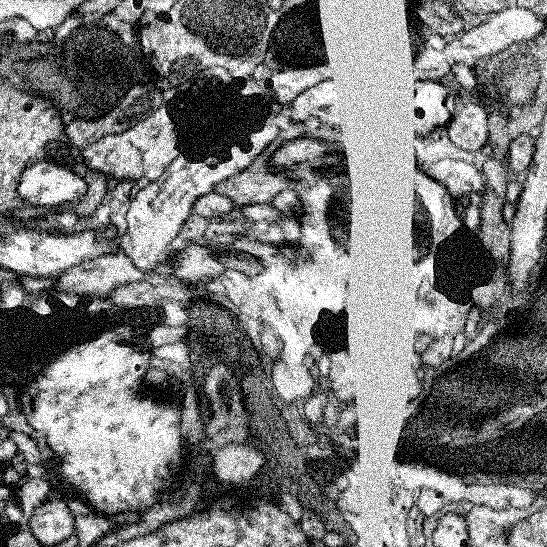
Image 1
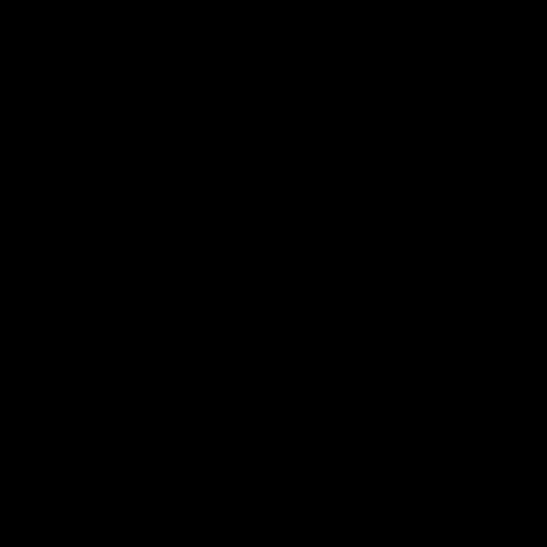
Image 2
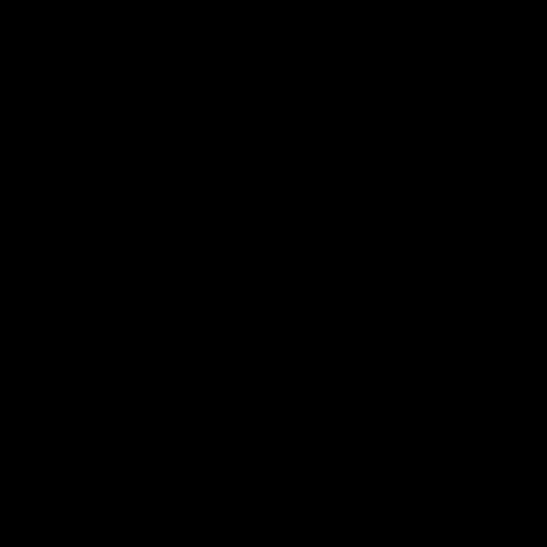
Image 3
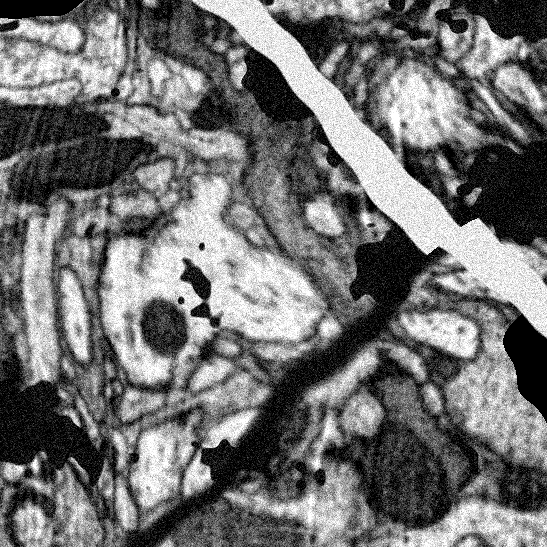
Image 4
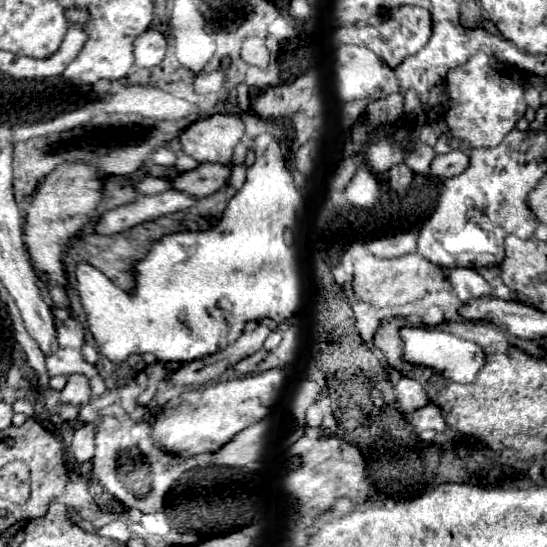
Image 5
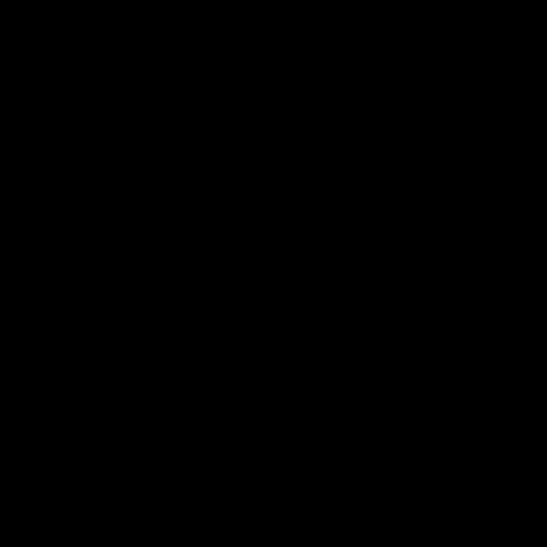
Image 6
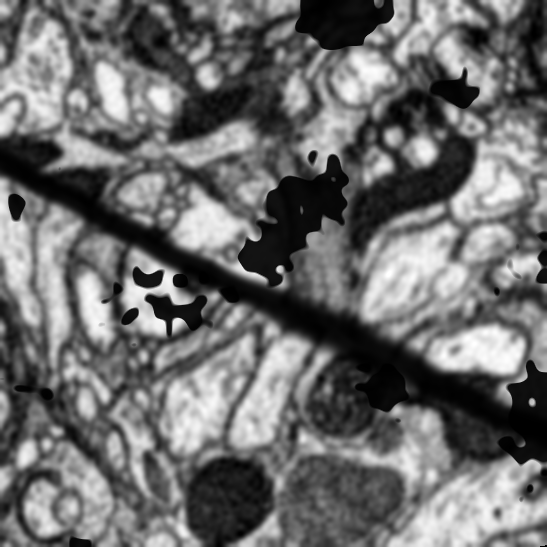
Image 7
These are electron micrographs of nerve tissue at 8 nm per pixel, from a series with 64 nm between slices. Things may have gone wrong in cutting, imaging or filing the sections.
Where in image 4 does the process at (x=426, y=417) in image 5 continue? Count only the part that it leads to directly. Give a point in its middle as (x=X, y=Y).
(x=433, y=398)

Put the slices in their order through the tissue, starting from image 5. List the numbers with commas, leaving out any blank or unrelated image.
5, 7, 4, 1

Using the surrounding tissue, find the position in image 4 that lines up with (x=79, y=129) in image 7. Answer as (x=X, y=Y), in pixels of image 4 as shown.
(x=121, y=109)

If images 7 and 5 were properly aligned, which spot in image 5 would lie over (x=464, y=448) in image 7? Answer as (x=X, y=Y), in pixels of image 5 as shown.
(x=377, y=488)

